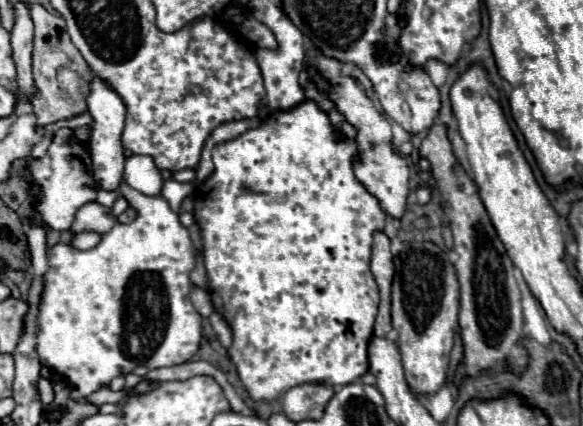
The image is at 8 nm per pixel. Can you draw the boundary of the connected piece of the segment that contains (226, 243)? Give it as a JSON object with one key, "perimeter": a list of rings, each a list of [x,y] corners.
{"perimeter":[[[310,100],[300,102],[290,110],[270,112],[268,118],[262,120],[258,128],[246,130],[234,140],[224,144],[216,144],[212,150],[214,172],[206,178],[194,194],[194,218],[200,226],[202,220],[202,240],[204,240],[204,266],[208,274],[208,292],[216,312],[224,316],[224,320],[232,328],[232,346],[228,348],[228,356],[236,366],[238,378],[242,380],[246,392],[254,402],[274,402],[284,392],[298,384],[324,384],[324,386],[344,386],[360,376],[366,374],[368,362],[368,342],[374,330],[374,318],[378,314],[378,286],[370,272],[370,246],[372,246],[372,232],[384,230],[386,212],[382,210],[376,196],[372,196],[362,182],[354,176],[354,162],[356,162],[358,146],[354,140],[342,138],[326,112],[318,110],[318,106]]]}

